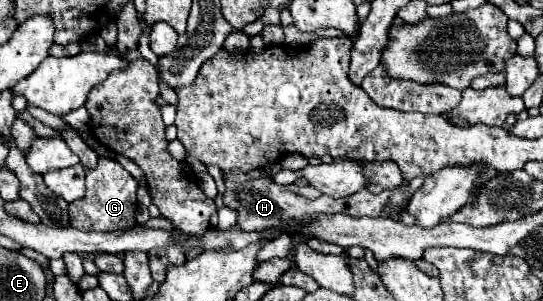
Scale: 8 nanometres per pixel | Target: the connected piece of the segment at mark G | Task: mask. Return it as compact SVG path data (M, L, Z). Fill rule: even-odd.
M99 157L99 165L95 169L87 169L85 181L87 181L87 195L69 205L69 223L75 229L111 233L111 231L127 231L137 225L135 223L137 181L115 159Z

